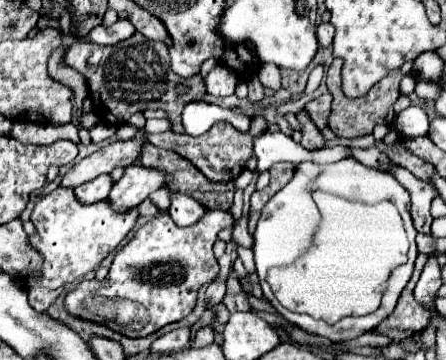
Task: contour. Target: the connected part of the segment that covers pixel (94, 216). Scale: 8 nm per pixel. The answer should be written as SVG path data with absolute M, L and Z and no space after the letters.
M57 187L49 195L45 195L31 213L31 223L35 225L35 233L29 235L29 245L43 257L43 269L39 277L17 277L17 281L25 287L29 305L43 313L63 291L67 283L87 275L91 269L97 269L99 263L111 253L125 235L133 229L139 213L131 209L125 215L119 215L107 205L107 201L99 201L95 205L79 205L73 197L73 189Z

